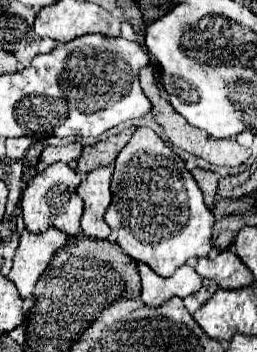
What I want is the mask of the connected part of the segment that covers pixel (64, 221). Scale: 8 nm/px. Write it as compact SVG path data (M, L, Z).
M53 163L45 171L33 177L33 181L27 185L21 197L21 209L23 209L23 219L25 227L33 233L45 231L49 225L55 225L63 229L67 235L79 235L79 219L83 213L83 201L77 195L77 185L81 183L81 175L71 169L65 163Z

